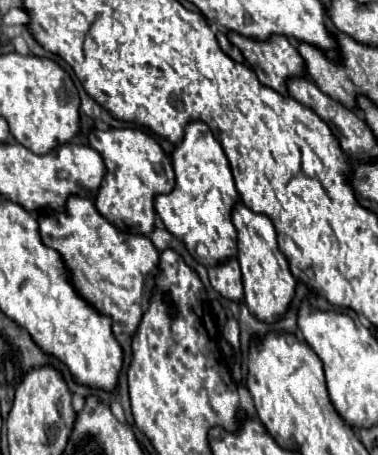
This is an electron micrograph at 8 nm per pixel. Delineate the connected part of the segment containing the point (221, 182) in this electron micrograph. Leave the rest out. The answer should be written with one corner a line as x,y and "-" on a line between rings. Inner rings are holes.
190,122
186,126
182,142
172,152
172,166
176,172
176,186
170,194
156,198
156,214
164,222
166,230
184,242
194,260
206,268
218,266
218,262
226,262
226,258
234,258
238,248
232,210
240,200
240,194
224,150
204,122
-
198,244
208,248
208,258
198,258

